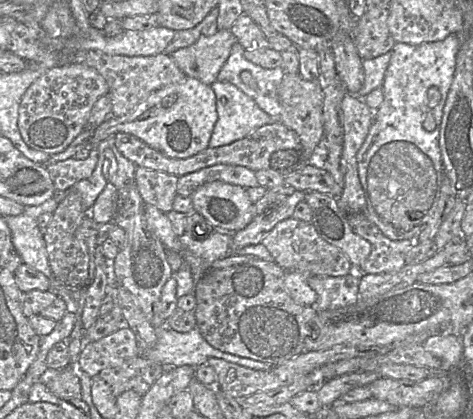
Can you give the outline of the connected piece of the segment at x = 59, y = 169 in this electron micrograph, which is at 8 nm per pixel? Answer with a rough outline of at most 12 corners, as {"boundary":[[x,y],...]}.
{"boundary":[[94,148],[84,160],[46,163],[56,193],[88,178],[97,164]]}

